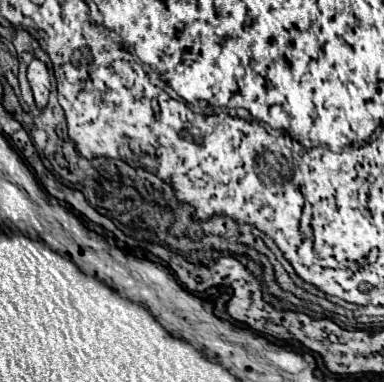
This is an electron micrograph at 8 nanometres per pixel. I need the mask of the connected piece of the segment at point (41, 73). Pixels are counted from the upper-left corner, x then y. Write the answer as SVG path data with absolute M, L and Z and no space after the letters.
M32 59L32 63L28 65L28 83L34 93L34 103L38 111L42 111L48 103L48 93L50 93L50 75L42 61Z

